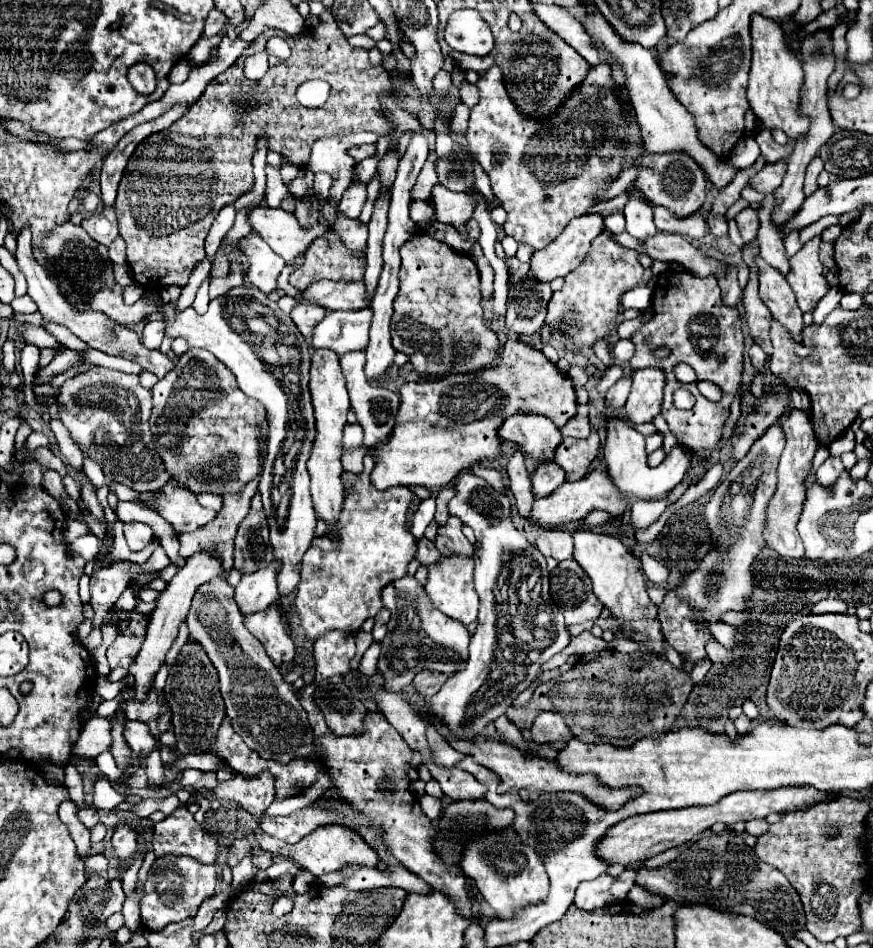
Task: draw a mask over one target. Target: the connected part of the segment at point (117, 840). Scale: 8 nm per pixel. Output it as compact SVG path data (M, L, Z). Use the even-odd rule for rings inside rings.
M120 823L112 833L112 845L119 863L128 863L136 849L136 831L124 823Z

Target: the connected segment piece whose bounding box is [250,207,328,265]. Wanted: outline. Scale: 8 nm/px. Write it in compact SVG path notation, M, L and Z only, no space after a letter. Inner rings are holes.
M272 207L254 209L250 213L250 223L252 231L256 231L288 265L292 265L296 257L304 255L308 247L328 231L328 227L320 223L304 229L292 213Z

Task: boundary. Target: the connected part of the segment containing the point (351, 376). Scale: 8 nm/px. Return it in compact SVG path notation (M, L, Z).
M364 353L344 355L344 357L340 357L340 361L342 361L342 371L344 371L348 393L350 393L350 407L356 413L358 425L364 431L364 445L376 447L376 445L388 441L388 437L392 435L394 423L396 423L400 397L390 389L374 389L372 387L372 383L364 375Z

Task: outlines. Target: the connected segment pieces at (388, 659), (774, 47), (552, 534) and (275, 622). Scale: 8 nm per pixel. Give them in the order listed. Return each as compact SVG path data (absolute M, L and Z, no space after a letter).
M414 577L398 579L384 587L384 607L392 613L394 621L388 621L388 635L382 641L382 653L378 661L378 671L384 677L384 689L398 693L412 685L412 679L418 671L430 669L440 673L458 673L468 663L468 645L470 633L466 625L440 615L432 601L428 599L424 587Z
M752 17L752 67L748 81L748 101L760 123L774 131L782 129L790 139L802 139L808 133L810 119L800 113L800 87L804 83L802 63L796 53L786 49L784 29L778 21Z
M546 529L536 537L534 543L544 557L554 557L558 561L572 557L572 535L568 531Z
M268 607L268 611L260 611L260 615L252 615L252 619L246 619L246 627L254 637L260 639L268 657L276 665L294 659L296 645L288 637L276 607Z

